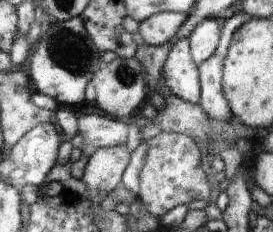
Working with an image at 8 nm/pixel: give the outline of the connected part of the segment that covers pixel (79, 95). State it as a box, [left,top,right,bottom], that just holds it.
[24,16,102,107]

